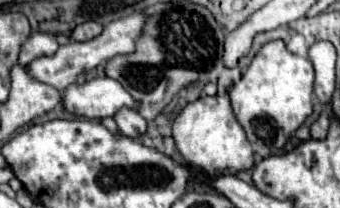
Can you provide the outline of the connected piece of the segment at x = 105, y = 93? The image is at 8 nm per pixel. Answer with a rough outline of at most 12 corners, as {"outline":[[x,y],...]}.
{"outline":[[113,78],[73,84],[67,112],[101,120],[139,102]]}

